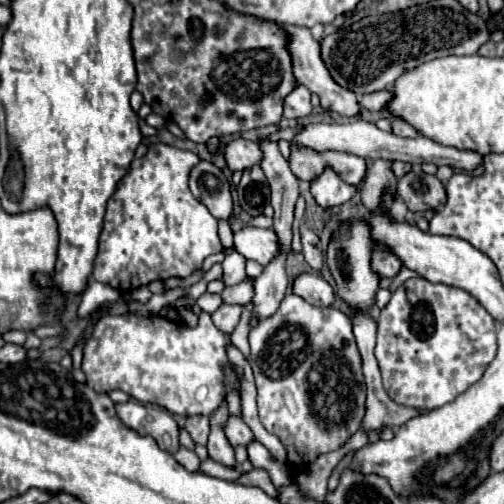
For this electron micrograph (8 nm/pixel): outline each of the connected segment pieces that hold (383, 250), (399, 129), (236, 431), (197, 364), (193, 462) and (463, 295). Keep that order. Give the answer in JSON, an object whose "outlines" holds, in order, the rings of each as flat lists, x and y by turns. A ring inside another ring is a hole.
{"outlines":[[[382,244,372,254,372,268,382,278,394,278,400,272,402,262,398,260,398,256,394,256,394,252,386,244]],[[394,118,392,120,392,132,396,136,410,136,410,138,416,136,416,130,410,124,406,124,402,118]],[[230,416,228,422,226,422,224,432,226,432,226,438,228,438,228,442,230,442,232,446,240,446,240,444,242,444,242,446,248,446,250,442,254,442,254,434,252,434,252,430,244,424,242,418]],[[206,312,198,316,198,324,194,328,182,322,166,320,162,316,144,316,142,318,136,314,106,314,98,320,92,338,84,346,82,370,88,378,86,380,88,386,92,386,96,392,122,390,134,396,142,404,158,404,172,414,210,416,222,402,222,392,224,392,222,366,228,364,228,356,226,356,228,342,230,342,228,334,220,332,212,324,210,314]],[[180,446,180,448,176,450,174,458,176,458,176,460,182,464,182,466,186,466,190,472,196,472,196,470,198,470,198,464,200,464,200,460,198,460,198,456,194,454,194,450,188,450,188,448]],[[422,276,406,280,380,312,376,358,382,370,382,382,388,396,402,406,434,410,456,400,470,384,482,378,490,360,496,356,496,322,476,298,456,286,436,284]]]}

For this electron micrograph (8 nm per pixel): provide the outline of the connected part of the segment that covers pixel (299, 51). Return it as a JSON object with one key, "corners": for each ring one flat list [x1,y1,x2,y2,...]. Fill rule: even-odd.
{"corners":[[282,26,288,34,290,34,290,42,288,48,292,52,292,64,294,64,294,76,298,80,298,84,306,86,310,92,320,96,320,102,326,110,336,112,340,116,352,118,360,114,360,104,358,104,358,96,354,92,350,92,348,88,342,88,340,84,334,82,334,78,330,76,326,64,322,64,322,56,320,56,320,44,312,38,308,28,298,28,298,26]]}

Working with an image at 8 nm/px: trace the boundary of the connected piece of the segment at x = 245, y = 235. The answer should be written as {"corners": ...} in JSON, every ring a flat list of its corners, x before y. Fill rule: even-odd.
{"corners":[[246,226,234,234,234,248,250,260,260,262,262,266,270,264,278,256,278,236,272,228,254,228]]}

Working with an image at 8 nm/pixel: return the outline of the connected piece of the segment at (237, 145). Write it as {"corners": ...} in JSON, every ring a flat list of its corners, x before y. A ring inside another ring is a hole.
{"corners":[[238,138,238,140,230,142,228,146,224,146,222,154,232,172,236,172,236,170,242,172,242,170,252,168,254,164,262,164,262,150,260,150,258,142,250,142,244,138]]}

